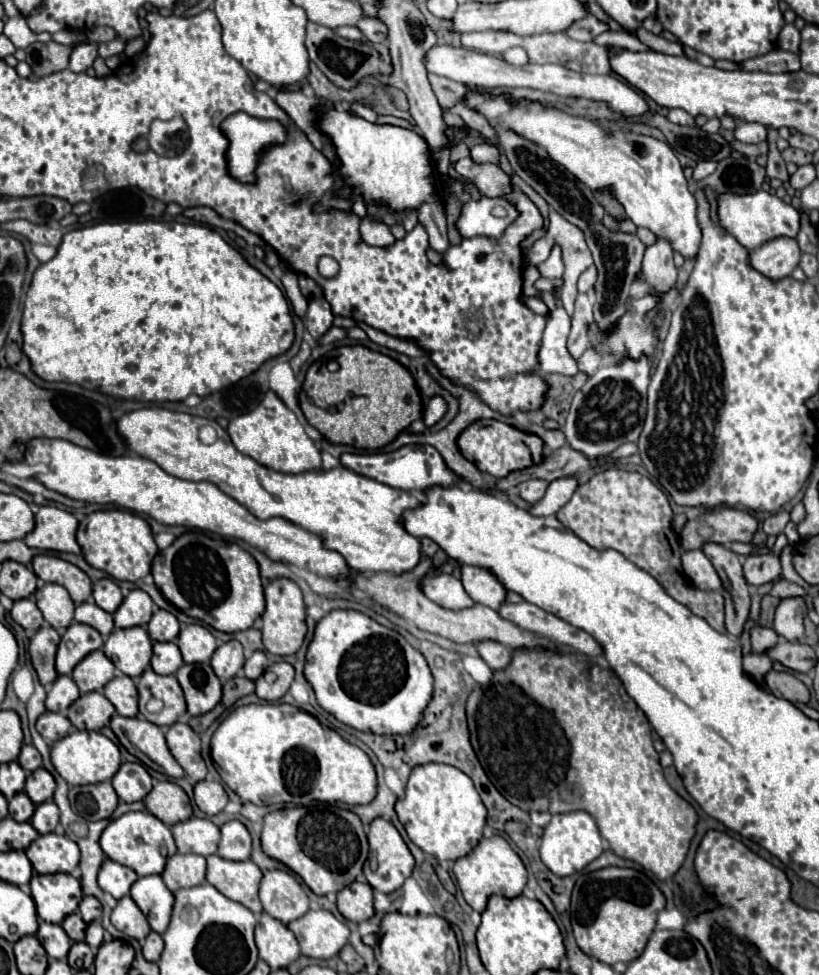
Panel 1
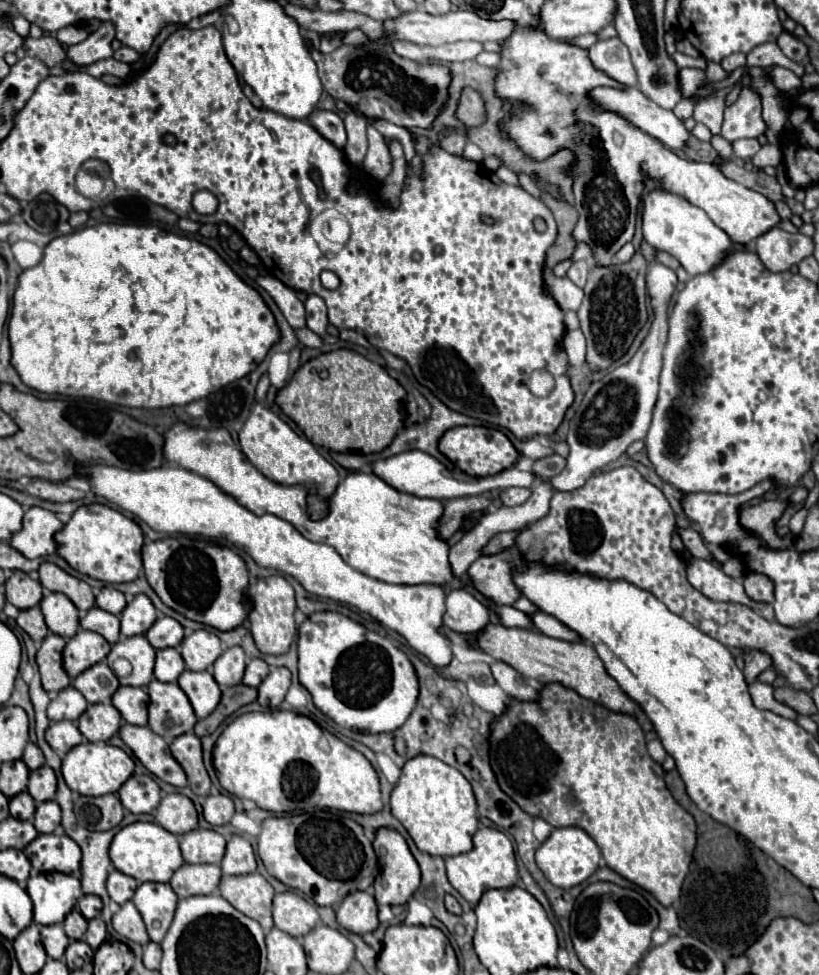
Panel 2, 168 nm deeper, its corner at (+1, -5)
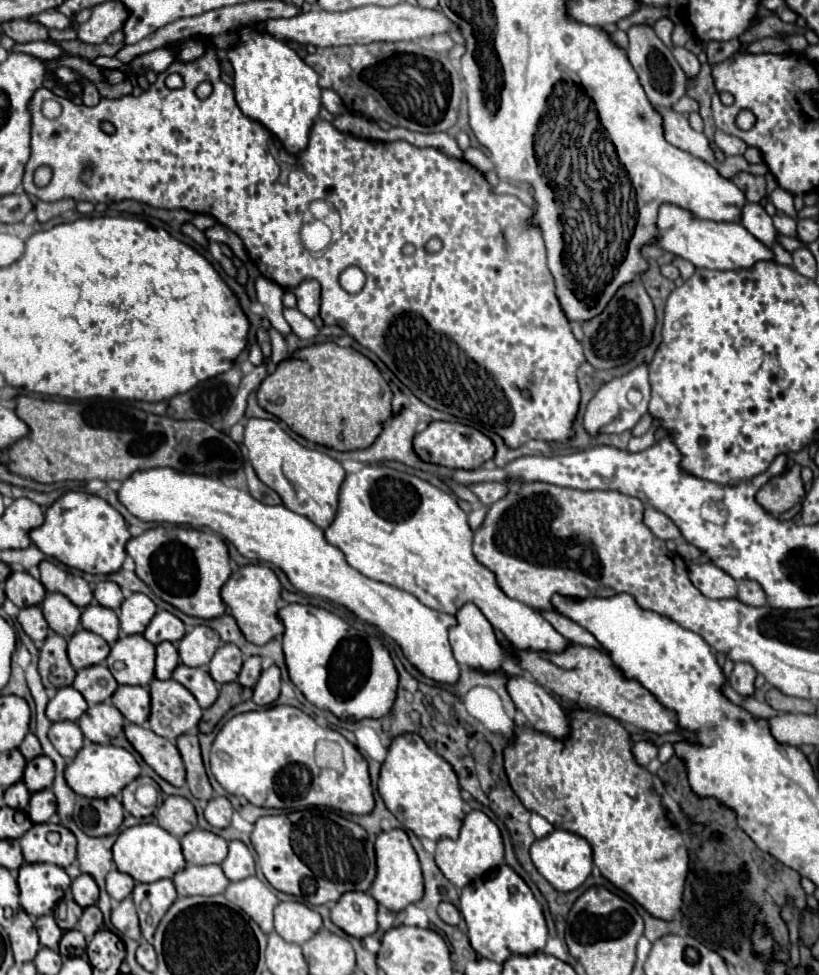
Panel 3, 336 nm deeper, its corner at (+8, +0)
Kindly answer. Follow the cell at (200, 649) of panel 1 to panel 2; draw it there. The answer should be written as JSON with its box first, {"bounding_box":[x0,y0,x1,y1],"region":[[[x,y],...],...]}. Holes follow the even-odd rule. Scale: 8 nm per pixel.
{"bounding_box":[179,629,221,671],"region":[[[205,629],[193,631],[179,645],[179,653],[191,671],[203,671],[213,665],[213,661],[221,655],[221,641],[215,633]]]}

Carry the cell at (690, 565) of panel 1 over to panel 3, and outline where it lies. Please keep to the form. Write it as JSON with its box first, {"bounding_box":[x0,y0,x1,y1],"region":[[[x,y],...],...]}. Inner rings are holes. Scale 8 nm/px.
{"bounding_box":[688,564,738,598],"region":[[[696,564],[688,566],[688,574],[692,584],[708,598],[736,598],[738,582],[716,568],[714,564]]]}

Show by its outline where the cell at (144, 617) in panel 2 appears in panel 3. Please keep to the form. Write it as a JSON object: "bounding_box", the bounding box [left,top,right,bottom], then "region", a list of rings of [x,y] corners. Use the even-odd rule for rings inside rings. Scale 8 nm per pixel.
{"bounding_box":[120,594,156,634],"region":[[[132,594],[120,606],[120,628],[124,634],[142,634],[156,614],[156,604],[146,594]]]}

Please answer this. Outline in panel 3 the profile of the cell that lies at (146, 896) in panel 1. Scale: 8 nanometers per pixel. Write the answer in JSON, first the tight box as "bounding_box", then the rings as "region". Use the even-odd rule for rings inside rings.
{"bounding_box":[132,880,176,940],"region":[[[158,880],[152,884],[136,884],[132,898],[134,898],[136,910],[138,910],[142,936],[146,940],[152,940],[162,916],[176,900],[176,888],[174,888],[172,880]]]}

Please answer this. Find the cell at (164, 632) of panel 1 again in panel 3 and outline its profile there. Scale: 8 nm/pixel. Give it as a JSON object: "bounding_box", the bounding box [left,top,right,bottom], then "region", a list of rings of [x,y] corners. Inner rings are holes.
{"bounding_box":[144,610,186,644],"region":[[[160,610],[152,618],[152,622],[148,624],[144,638],[150,640],[152,644],[160,644],[164,640],[178,642],[184,634],[186,634],[186,628],[184,628],[182,620],[176,618],[174,614],[170,614],[170,612],[166,612],[166,610]]]}

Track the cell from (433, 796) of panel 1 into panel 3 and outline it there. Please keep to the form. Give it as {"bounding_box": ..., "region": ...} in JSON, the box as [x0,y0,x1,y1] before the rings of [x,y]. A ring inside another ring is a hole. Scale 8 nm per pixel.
{"bounding_box":[378,734,464,838],"region":[[[400,734],[394,736],[388,746],[388,756],[382,762],[378,792],[386,808],[402,822],[404,828],[412,830],[418,838],[456,838],[464,818],[464,802],[460,796],[458,778],[452,766],[438,756],[420,734]]]}

